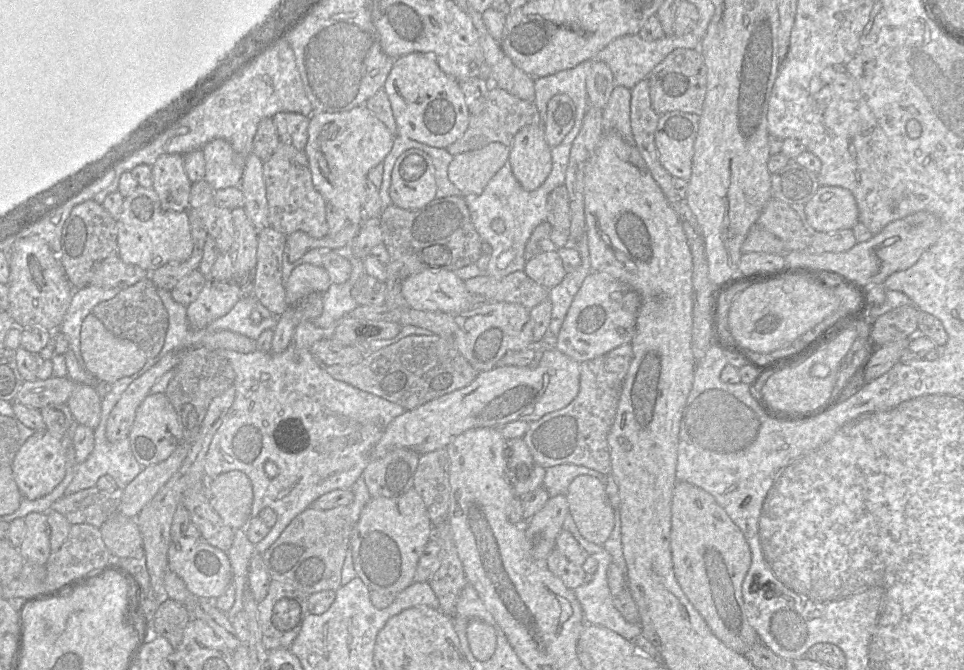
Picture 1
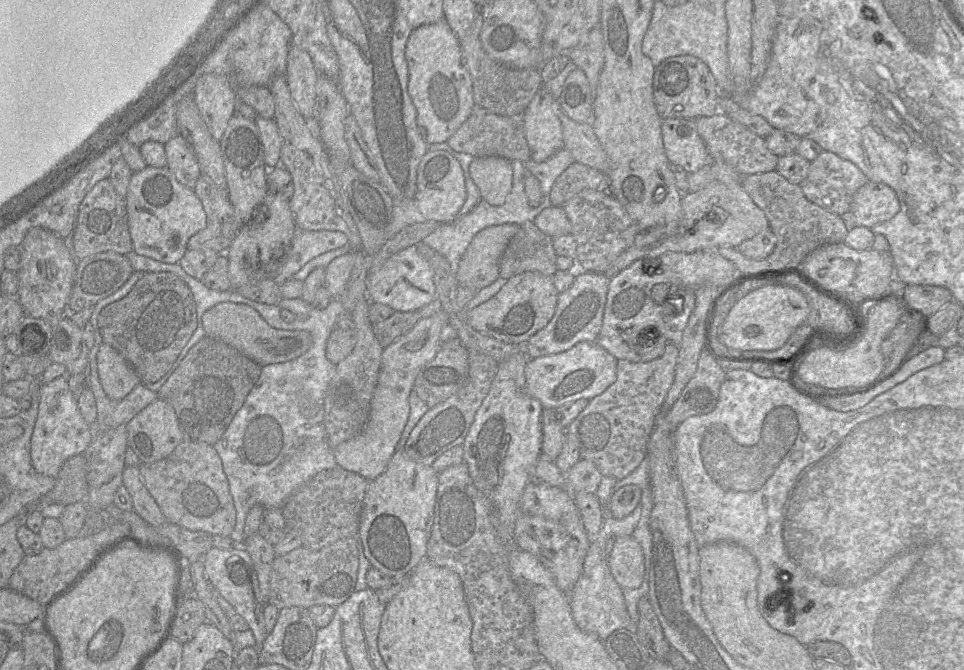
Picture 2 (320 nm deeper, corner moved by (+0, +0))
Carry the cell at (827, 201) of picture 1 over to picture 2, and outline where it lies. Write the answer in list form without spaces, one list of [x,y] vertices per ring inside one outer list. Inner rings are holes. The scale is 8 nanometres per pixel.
[[[867,181],[854,194],[850,212],[856,226],[871,228],[892,219],[900,210],[898,196],[885,183]]]

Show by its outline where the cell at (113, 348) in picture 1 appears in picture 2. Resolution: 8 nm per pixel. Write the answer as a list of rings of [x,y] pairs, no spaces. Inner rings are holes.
[[[107,343],[99,347],[97,366],[104,391],[112,400],[123,399],[141,383],[130,363]]]

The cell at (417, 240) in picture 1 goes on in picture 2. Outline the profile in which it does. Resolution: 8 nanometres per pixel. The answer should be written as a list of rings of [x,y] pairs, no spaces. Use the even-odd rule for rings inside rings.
[[[394,311],[386,320],[373,324],[373,332],[379,344],[385,348],[410,331],[420,319],[418,311]]]

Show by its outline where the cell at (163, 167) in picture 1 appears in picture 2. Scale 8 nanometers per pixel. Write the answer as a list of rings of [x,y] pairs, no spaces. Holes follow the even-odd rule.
[[[178,134],[165,144],[165,152],[167,168],[181,184],[194,189],[202,174],[190,144]]]

